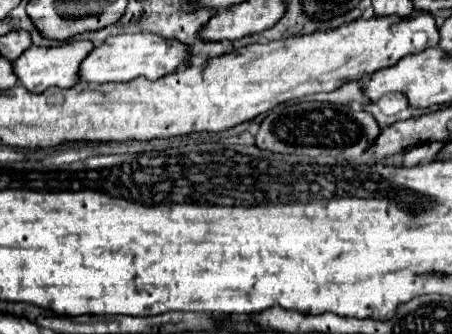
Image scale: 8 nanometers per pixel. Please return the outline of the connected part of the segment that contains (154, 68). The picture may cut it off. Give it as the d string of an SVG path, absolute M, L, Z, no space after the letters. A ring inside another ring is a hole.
M120 34L120 36L108 36L100 46L94 46L94 50L82 60L82 66L78 70L78 80L82 82L130 82L138 76L158 80L170 72L176 72L178 68L186 66L188 52L182 42L174 42L168 38L162 38L158 34Z

